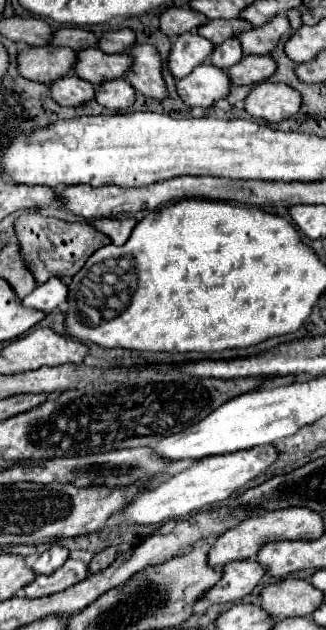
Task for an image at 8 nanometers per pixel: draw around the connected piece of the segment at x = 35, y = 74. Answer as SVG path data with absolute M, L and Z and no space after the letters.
M25 47L19 51L19 73L45 85L73 73L77 53L67 47Z

